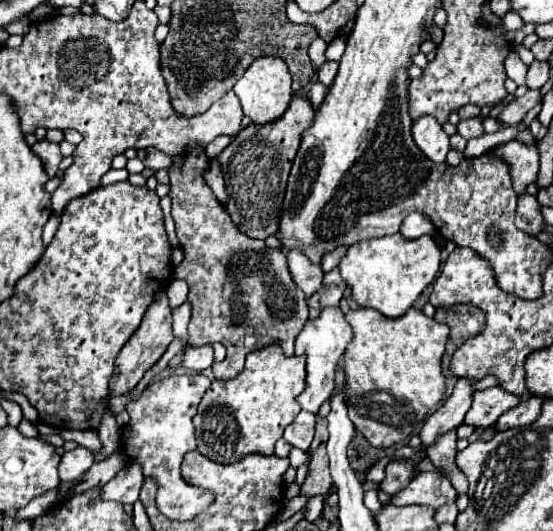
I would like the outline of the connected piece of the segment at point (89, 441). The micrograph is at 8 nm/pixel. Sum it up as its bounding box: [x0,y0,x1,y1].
[59,429,101,453]

